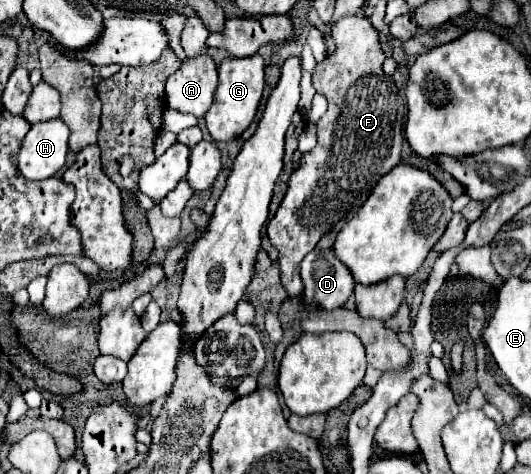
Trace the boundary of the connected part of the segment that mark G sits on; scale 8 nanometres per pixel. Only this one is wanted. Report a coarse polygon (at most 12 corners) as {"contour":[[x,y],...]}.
{"contour":[[260,56],[218,68],[206,128],[218,142],[238,138],[264,92]]}

